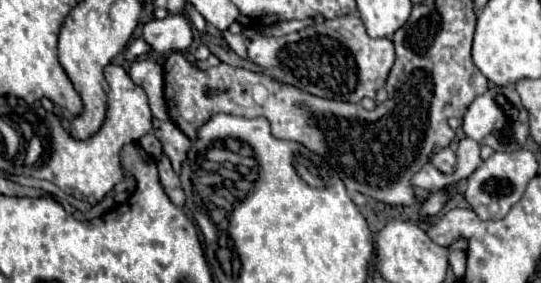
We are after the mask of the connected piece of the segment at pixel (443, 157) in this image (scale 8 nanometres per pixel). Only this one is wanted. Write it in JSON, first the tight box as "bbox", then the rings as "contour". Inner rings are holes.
{"bbox":[430,146,456,172],"contour":[[[446,146],[446,148],[442,148],[438,154],[434,154],[430,162],[432,162],[438,170],[442,170],[442,172],[452,172],[452,170],[454,170],[454,164],[456,164],[456,154],[450,150],[450,146]]]}

